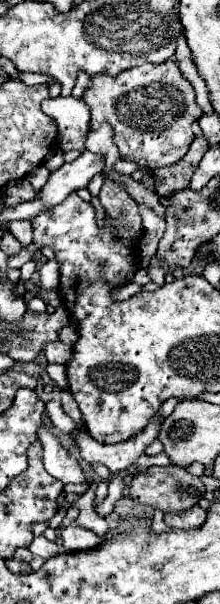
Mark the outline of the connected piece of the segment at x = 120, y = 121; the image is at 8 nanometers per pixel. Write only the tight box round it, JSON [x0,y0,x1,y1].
[83,57,203,169]

